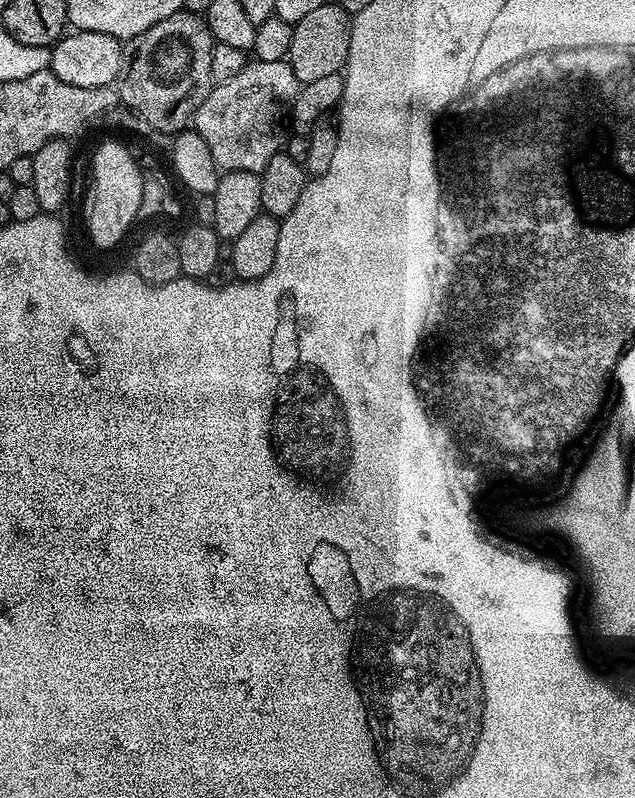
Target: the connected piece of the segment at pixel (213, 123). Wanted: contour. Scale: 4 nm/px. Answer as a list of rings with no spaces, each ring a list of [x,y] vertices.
[[[253,59],[245,63],[241,72],[234,74],[230,82],[215,85],[197,106],[194,117],[194,130],[210,146],[210,154],[214,154],[217,168],[224,172],[261,173],[264,167],[285,147],[290,135],[290,109],[296,99],[298,81],[294,78],[294,70],[287,60],[278,62],[262,62]]]

